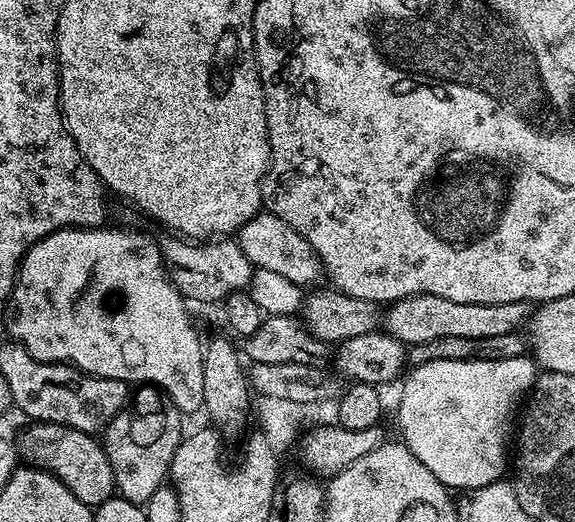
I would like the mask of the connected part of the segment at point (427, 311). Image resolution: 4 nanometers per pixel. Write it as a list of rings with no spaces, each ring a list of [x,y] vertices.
[[[415,294],[391,303],[383,311],[382,326],[387,334],[409,347],[417,346],[442,336],[506,336],[517,333],[529,321],[530,306],[527,302],[510,304],[458,304],[458,300],[442,300],[442,296]]]

